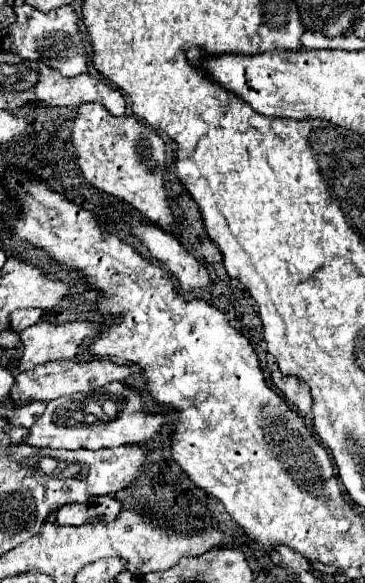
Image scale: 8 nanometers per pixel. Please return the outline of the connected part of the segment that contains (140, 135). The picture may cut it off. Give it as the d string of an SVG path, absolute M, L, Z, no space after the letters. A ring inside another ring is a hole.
M81 104L73 118L73 146L77 148L77 162L83 176L99 190L121 198L123 202L137 208L151 222L165 230L175 224L173 210L165 190L165 142L161 136L135 120L133 116L109 116L99 104Z

